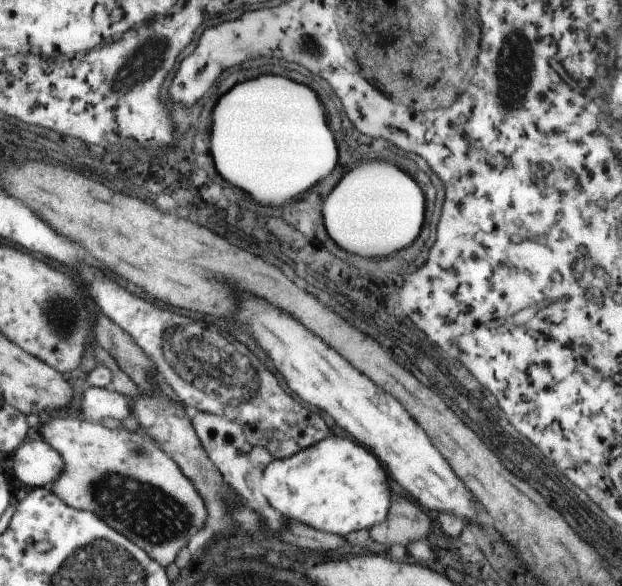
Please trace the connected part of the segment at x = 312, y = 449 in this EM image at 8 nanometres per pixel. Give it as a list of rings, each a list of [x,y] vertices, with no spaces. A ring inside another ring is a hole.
[[[335,435],[322,439],[320,443],[315,443],[292,457],[273,459],[263,471],[261,490],[268,503],[281,513],[284,521],[296,519],[318,531],[336,533],[340,537],[362,529],[370,530],[377,523],[384,522],[391,510],[390,491],[382,465],[361,444]]]

